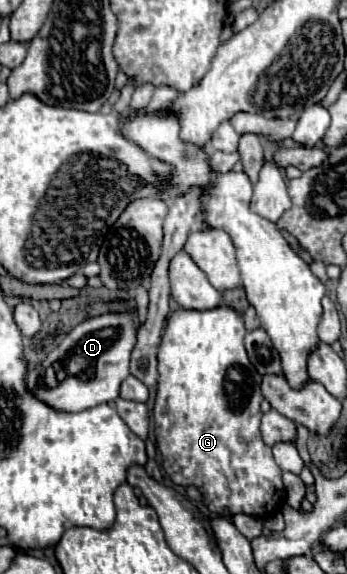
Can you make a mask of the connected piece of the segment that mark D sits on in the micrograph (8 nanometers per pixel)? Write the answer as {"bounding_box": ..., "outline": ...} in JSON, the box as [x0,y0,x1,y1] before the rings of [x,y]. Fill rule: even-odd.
{"bounding_box":[26,313,136,413],"outline":[[[108,313],[86,319],[46,355],[42,367],[26,375],[26,387],[42,403],[56,407],[56,411],[78,413],[98,403],[110,403],[118,397],[120,383],[130,375],[128,363],[134,343],[136,327],[130,313]]]}

